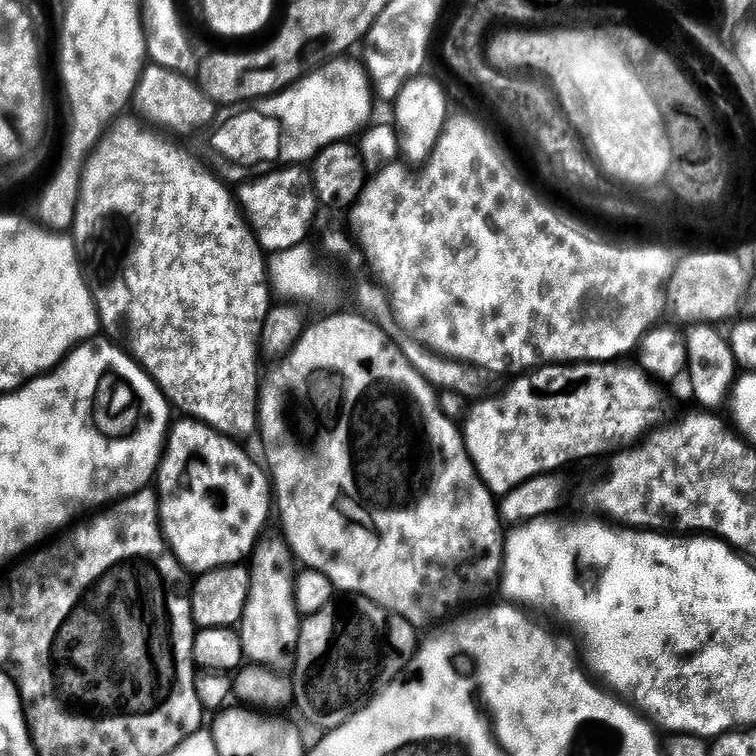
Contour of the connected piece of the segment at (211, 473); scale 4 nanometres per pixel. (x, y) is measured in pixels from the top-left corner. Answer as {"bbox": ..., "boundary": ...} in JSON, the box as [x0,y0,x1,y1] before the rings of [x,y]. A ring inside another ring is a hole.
{"bbox":[158,418,274,574],"boundary":[[[180,418],[171,425],[170,435],[167,438],[166,452],[167,455],[163,457],[162,467],[158,472],[158,499],[160,501],[160,529],[164,531],[164,539],[167,540],[168,545],[172,547],[172,553],[178,558],[178,562],[189,573],[199,574],[202,572],[209,572],[215,568],[226,568],[229,566],[236,566],[253,551],[254,541],[257,541],[261,534],[260,531],[264,528],[264,523],[268,520],[268,510],[274,506],[274,488],[270,483],[270,476],[263,467],[252,464],[252,460],[239,448],[237,441],[231,436],[223,436],[221,432],[215,432],[206,424],[200,423],[199,420],[191,418]]]}

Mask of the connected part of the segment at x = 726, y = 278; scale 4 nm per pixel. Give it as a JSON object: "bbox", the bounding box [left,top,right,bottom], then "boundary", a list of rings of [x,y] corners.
{"bbox":[666,251,743,325],"boundary":[[[700,251],[692,252],[685,260],[676,260],[666,284],[666,300],[672,303],[672,312],[680,320],[693,325],[724,320],[737,311],[736,297],[743,287],[743,273],[739,264],[727,256],[704,256]]]}

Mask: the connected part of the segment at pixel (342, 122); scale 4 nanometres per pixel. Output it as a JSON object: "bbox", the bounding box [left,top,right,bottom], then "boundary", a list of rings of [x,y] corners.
{"bbox":[253,56,376,165],"boundary":[[[338,56],[325,64],[324,68],[302,76],[275,96],[253,103],[254,112],[274,118],[280,124],[283,136],[279,161],[285,165],[309,163],[326,146],[351,139],[371,123],[376,94],[366,66],[361,61],[350,59],[350,56]]]}

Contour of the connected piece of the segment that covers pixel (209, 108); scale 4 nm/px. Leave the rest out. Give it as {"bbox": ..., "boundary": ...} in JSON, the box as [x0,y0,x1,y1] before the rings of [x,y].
{"bbox":[134,62,218,133],"boundary":[[[153,62],[149,63],[136,87],[134,108],[136,104],[137,110],[135,111],[157,129],[167,130],[169,133],[200,132],[203,128],[210,127],[212,119],[218,112],[218,106],[193,79],[190,81],[187,78],[183,71],[164,68]]]}

